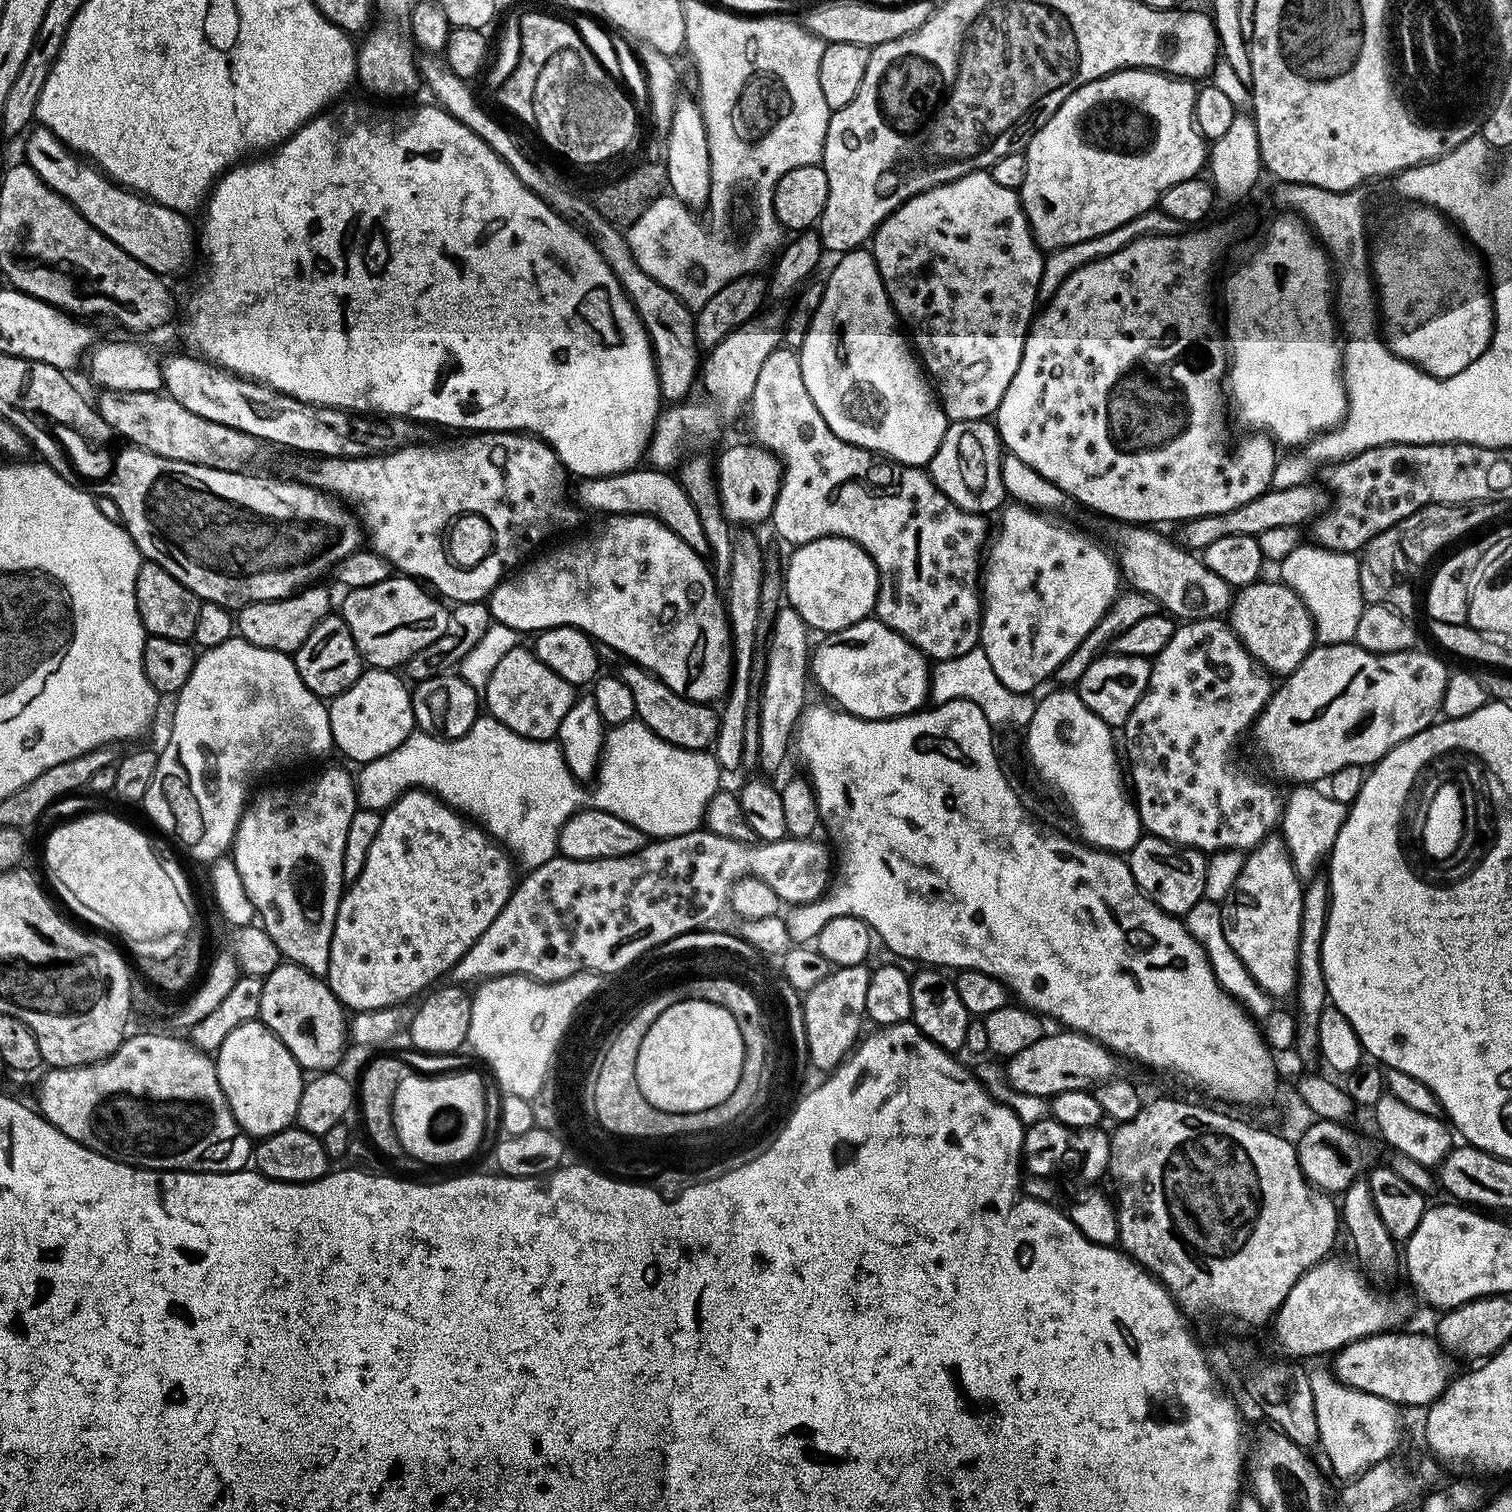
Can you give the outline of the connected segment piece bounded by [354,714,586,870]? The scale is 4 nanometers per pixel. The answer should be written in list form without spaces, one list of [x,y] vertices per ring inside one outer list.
[[[481,714],[476,717],[476,721],[474,722],[474,726],[470,726],[470,730],[466,734],[462,734],[462,738],[458,738],[457,740],[439,740],[438,738],[434,738],[430,734],[426,734],[425,732],[414,730],[411,732],[410,735],[407,736],[407,738],[404,739],[402,742],[402,746],[398,746],[394,750],[390,750],[390,754],[382,754],[382,758],[374,758],[373,760],[368,761],[367,764],[363,765],[359,769],[360,773],[357,771],[355,773],[354,779],[356,781],[356,802],[357,805],[361,808],[369,808],[370,810],[374,810],[375,812],[383,813],[390,805],[396,801],[399,796],[404,795],[406,792],[410,792],[413,790],[423,790],[426,792],[431,792],[433,796],[437,796],[439,800],[443,800],[445,804],[450,805],[450,807],[455,808],[457,812],[460,813],[461,816],[467,818],[469,821],[475,822],[480,825],[481,828],[484,829],[485,832],[488,833],[489,836],[492,837],[493,840],[496,841],[497,844],[503,846],[515,859],[518,861],[520,859],[520,864],[522,867],[524,867],[524,870],[531,870],[533,868],[537,868],[538,866],[542,866],[546,862],[550,862],[551,860],[556,859],[558,855],[558,834],[562,830],[562,826],[570,819],[574,813],[580,811],[581,808],[585,807],[586,800],[584,800],[584,788],[585,785],[581,783],[581,781],[576,779],[576,776],[574,774],[570,774],[570,770],[566,766],[566,758],[562,754],[562,750],[560,749],[560,745],[557,743],[555,739],[550,738],[550,740],[532,740],[533,737],[531,735],[523,736],[522,734],[518,734],[514,730],[510,730],[506,726],[502,726],[502,722],[498,722],[493,718],[493,716],[487,715],[487,714]]]

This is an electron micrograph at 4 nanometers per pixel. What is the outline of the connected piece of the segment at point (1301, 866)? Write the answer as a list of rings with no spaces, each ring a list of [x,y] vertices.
[[[1295,785],[1289,798],[1285,799],[1280,823],[1280,835],[1284,839],[1292,864],[1302,878],[1313,877],[1319,862],[1327,857],[1337,840],[1338,831],[1348,817],[1347,805],[1338,803],[1315,785]]]

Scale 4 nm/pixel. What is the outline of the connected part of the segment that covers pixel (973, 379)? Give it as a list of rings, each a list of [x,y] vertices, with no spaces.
[[[987,171],[967,172],[962,178],[952,180],[949,184],[939,184],[937,188],[931,188],[928,192],[910,198],[897,212],[891,212],[880,223],[875,236],[872,237],[870,251],[876,257],[876,265],[880,275],[884,277],[884,285],[897,317],[910,333],[911,343],[918,349],[918,356],[923,367],[924,364],[928,367],[927,375],[935,381],[934,388],[938,393],[938,403],[944,407],[944,413],[948,415],[949,421],[988,420],[995,417],[998,406],[1006,394],[1006,386],[1010,386],[1010,382],[1022,362],[1024,339],[1028,336],[1028,329],[1034,319],[1034,313],[1037,311],[1037,292],[1046,257],[1040,245],[1032,237],[1032,227],[1028,225],[1017,189],[998,186],[998,182],[994,182],[994,178]]]

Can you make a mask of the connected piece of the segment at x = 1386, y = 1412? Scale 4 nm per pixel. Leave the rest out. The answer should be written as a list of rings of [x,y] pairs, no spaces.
[[[1331,1371],[1312,1372],[1312,1393],[1314,1394],[1314,1414],[1318,1414],[1318,1434],[1320,1435],[1319,1447],[1324,1448],[1328,1455],[1328,1464],[1336,1476],[1341,1476],[1341,1481],[1351,1482],[1361,1476],[1370,1466],[1389,1459],[1400,1440],[1400,1416],[1397,1405],[1390,1403],[1386,1398],[1378,1398],[1374,1394],[1366,1394],[1357,1388],[1351,1388],[1340,1383]]]

